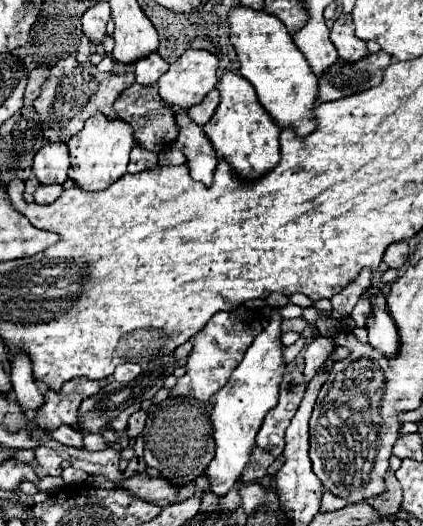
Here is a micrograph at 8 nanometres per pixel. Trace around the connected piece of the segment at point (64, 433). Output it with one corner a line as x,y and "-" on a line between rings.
61,425
59,429
55,431
49,431
49,437
67,445
67,447
77,447
81,449
81,441
83,441
83,433
81,431
75,431
75,429
69,429
65,425

